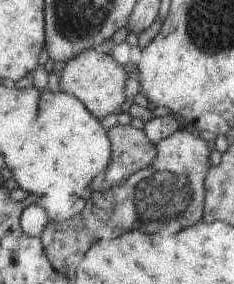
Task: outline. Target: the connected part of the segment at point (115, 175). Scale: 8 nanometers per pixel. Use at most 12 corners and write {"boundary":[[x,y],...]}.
{"boundary":[[116,123],[112,159],[88,192],[119,185],[157,156],[143,129]]}

